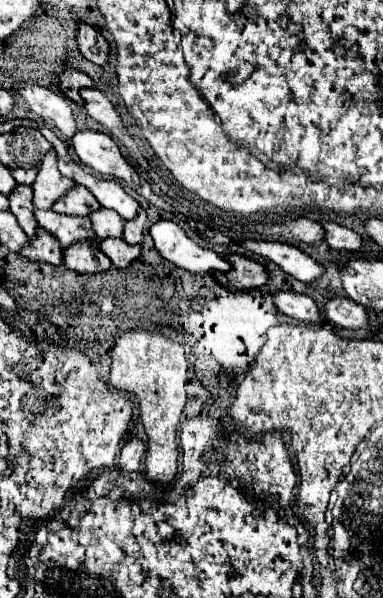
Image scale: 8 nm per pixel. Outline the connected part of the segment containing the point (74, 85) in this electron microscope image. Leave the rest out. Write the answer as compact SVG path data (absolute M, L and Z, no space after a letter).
M65 70L65 72L59 76L59 82L61 82L61 92L63 92L67 98L71 98L73 102L77 102L79 106L83 106L83 98L81 98L79 90L83 90L83 88L93 88L93 86L95 86L93 80L91 80L87 74L79 72L79 70Z

